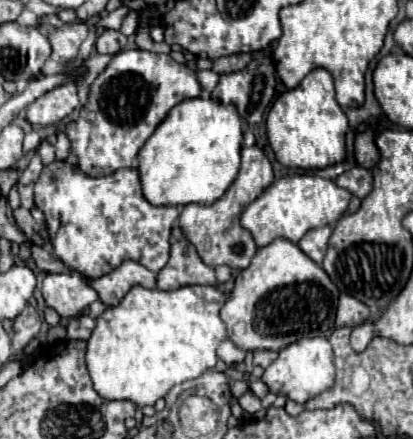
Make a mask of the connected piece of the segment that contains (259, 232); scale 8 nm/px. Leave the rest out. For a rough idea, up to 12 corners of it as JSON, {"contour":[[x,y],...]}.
{"contour":[[318,175],[274,181],[240,217],[258,247],[334,225],[350,191]]}

